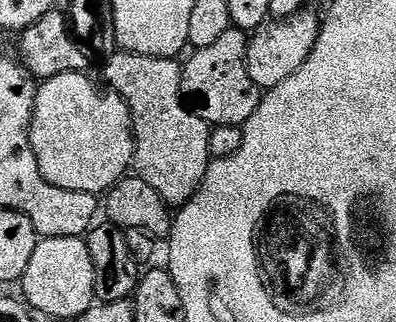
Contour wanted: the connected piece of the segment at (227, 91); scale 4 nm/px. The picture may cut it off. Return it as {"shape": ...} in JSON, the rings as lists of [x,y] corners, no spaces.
{"shape":[[[231,27],[228,34],[222,35],[212,46],[204,46],[193,53],[190,61],[185,61],[182,69],[182,90],[195,114],[205,124],[211,126],[242,126],[245,125],[252,114],[256,114],[258,103],[263,98],[263,93],[254,85],[252,78],[248,78],[248,66],[246,65],[247,33],[242,29]]]}

